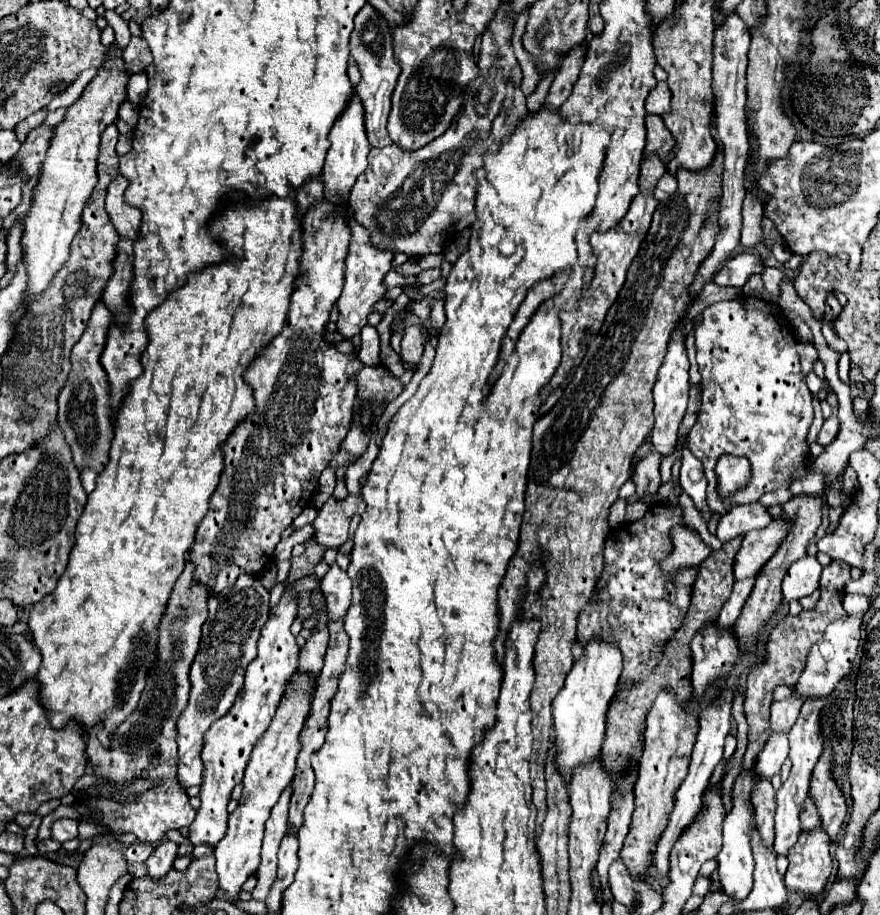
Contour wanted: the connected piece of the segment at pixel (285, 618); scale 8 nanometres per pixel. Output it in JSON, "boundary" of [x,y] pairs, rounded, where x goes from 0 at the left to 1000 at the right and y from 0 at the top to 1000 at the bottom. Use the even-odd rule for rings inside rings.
{"boundary":[[[357,589],[345,593],[345,598],[348,598],[345,607],[332,609],[332,620],[330,620],[330,628],[327,628],[325,648],[323,648],[318,661],[309,668],[302,683],[298,685],[295,701],[293,701],[293,716],[280,731],[277,751],[275,751],[275,757],[270,757],[270,766],[266,768],[266,775],[261,775],[261,779],[257,779],[257,784],[250,784],[241,792],[239,801],[234,803],[234,819],[230,819],[230,830],[234,832],[234,845],[232,845],[230,867],[227,867],[230,880],[225,884],[223,897],[214,904],[216,906],[216,919],[220,923],[227,923],[227,921],[245,923],[255,915],[259,886],[257,886],[257,878],[250,875],[252,864],[264,864],[277,851],[277,840],[284,832],[286,819],[293,812],[293,808],[305,799],[305,795],[307,795],[307,790],[314,781],[314,773],[320,764],[325,744],[339,729],[341,709],[336,705],[336,698],[330,692],[330,683],[336,677],[336,652],[330,648],[330,642],[334,639],[334,635],[339,635],[339,633],[348,631],[350,626],[355,626],[359,615],[366,613],[366,604],[368,604],[366,600],[361,600],[361,596],[357,596]],[[245,864],[250,864],[248,867],[250,871],[245,871]],[[232,893],[236,893],[234,899],[225,897],[225,895],[232,895]],[[218,906],[230,906],[230,908],[234,906],[234,913],[225,915],[223,910],[218,910]]]}

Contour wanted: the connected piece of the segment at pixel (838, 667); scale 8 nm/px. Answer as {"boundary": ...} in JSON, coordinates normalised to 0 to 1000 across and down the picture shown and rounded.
{"boundary":[[[964,674],[964,677],[952,677],[948,681],[943,681],[934,694],[934,698],[930,703],[923,705],[918,722],[916,722],[916,731],[911,733],[907,746],[902,749],[902,757],[918,766],[918,764],[932,764],[945,757],[948,749],[964,738],[968,722],[973,718],[975,705],[977,705],[977,683],[980,677],[977,674]]]}

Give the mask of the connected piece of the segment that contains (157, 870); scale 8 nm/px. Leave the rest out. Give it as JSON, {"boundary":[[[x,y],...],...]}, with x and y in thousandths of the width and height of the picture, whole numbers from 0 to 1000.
{"boundary":[[[184,919],[175,930],[173,934],[168,937],[166,941],[166,948],[168,948],[168,956],[180,963],[184,961],[193,950],[195,950],[195,943],[200,939],[200,930],[202,930],[202,923],[198,919]]]}

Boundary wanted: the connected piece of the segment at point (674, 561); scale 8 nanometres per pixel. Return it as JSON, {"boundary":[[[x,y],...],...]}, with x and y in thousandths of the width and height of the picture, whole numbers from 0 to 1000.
{"boundary":[[[768,574],[761,580],[764,602],[750,613],[750,622],[757,628],[773,628],[777,622],[793,620],[805,607],[807,598],[795,589],[791,578],[782,578],[780,574]]]}

